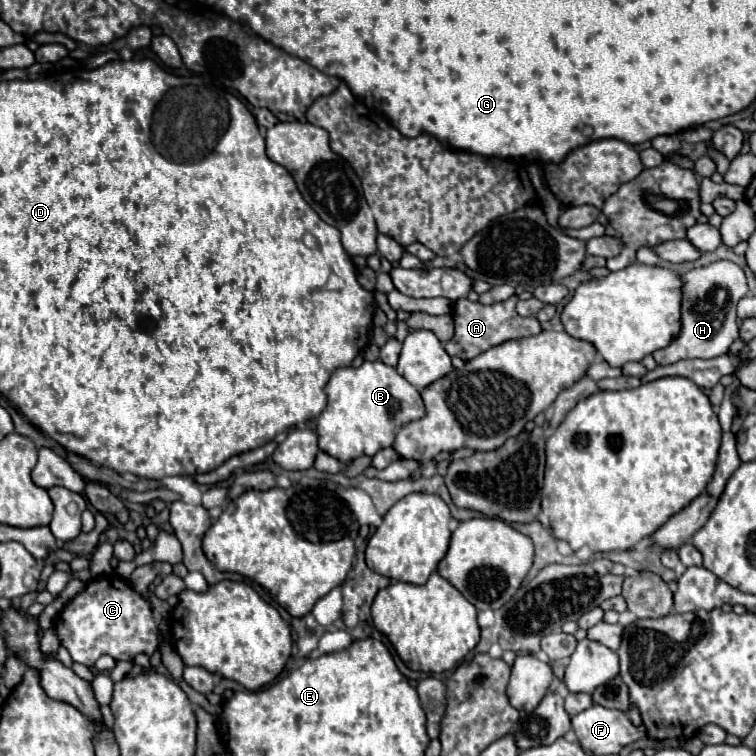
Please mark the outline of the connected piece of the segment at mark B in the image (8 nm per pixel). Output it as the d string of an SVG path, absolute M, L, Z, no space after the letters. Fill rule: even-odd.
M364 362L360 368L336 368L326 384L328 406L318 416L316 434L320 450L330 456L350 462L362 454L374 456L380 448L394 442L394 428L424 416L424 404L418 390L384 362Z

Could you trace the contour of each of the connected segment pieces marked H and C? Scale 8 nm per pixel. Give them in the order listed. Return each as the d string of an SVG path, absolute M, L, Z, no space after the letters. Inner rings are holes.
M714 262L680 274L680 280L684 282L682 330L666 348L654 352L654 360L664 366L684 358L716 358L728 354L732 342L738 338L736 304L748 294L746 274L734 262Z
M106 576L90 580L84 592L68 602L54 628L60 644L70 652L72 660L88 668L92 668L94 662L104 654L112 656L114 660L134 660L138 652L152 656L152 652L160 646L158 626L152 618L150 604L120 578Z

